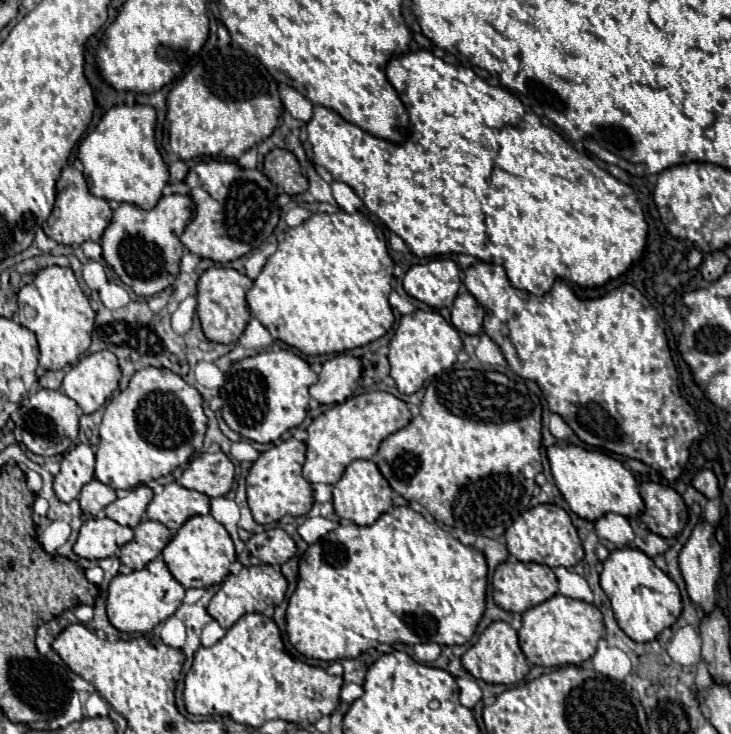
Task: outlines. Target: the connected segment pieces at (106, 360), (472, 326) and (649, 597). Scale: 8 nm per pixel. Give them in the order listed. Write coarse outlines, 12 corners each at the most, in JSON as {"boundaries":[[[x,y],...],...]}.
{"boundaries":[[[113,352],[83,356],[63,392],[91,414],[117,390]],[[459,292],[451,308],[453,326],[465,334],[483,330],[483,306]],[[609,552],[601,588],[621,630],[655,640],[683,608],[645,552]]]}

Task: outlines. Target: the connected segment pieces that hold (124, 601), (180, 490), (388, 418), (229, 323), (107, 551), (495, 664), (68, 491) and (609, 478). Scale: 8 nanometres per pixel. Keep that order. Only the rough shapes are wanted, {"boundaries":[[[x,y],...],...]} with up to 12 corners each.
{"boundaries":[[[161,558],[109,582],[107,618],[151,632],[185,588]],[[177,482],[165,484],[147,518],[177,532],[209,514],[209,498]],[[389,392],[335,404],[307,428],[303,478],[335,484],[405,428]],[[233,268],[197,280],[197,316],[211,342],[231,344],[251,318],[253,286]],[[111,518],[83,522],[73,552],[87,560],[117,556],[133,530]],[[491,622],[461,656],[477,680],[517,684],[529,672],[517,632]],[[77,444],[61,460],[53,490],[71,502],[93,480],[95,454]],[[575,444],[547,458],[577,516],[641,514],[637,480],[619,460]]]}

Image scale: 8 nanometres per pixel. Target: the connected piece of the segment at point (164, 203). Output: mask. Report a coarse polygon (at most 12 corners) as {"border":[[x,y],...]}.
{"border":[[189,196],[115,208],[101,248],[137,296],[179,274]]}

